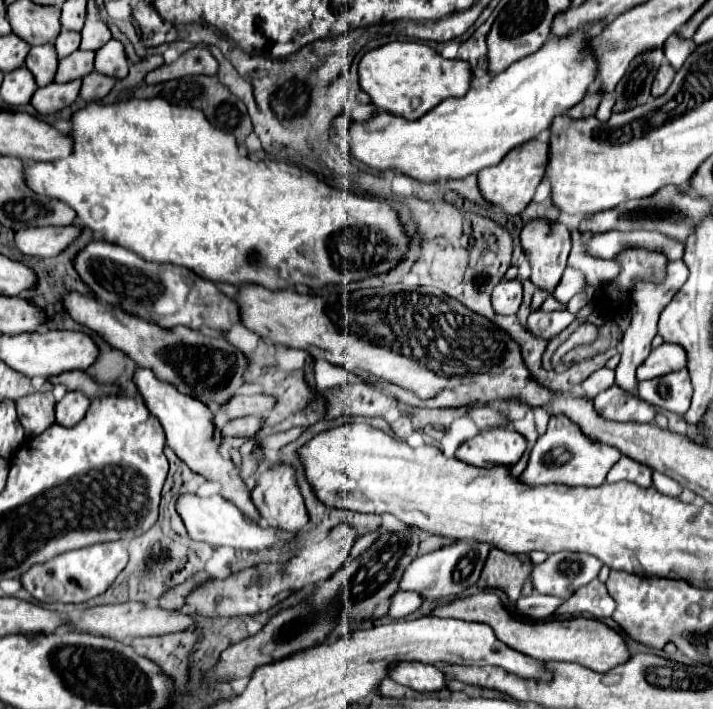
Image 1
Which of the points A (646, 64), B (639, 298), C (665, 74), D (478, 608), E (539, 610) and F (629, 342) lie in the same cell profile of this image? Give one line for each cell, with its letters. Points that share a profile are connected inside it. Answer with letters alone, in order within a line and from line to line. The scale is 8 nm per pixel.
A
B F
C
D
E

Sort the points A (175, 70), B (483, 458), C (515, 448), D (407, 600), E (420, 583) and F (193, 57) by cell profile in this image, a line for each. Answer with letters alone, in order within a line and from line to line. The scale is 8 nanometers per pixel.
A F
B C
D
E

